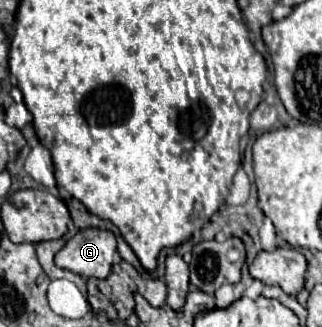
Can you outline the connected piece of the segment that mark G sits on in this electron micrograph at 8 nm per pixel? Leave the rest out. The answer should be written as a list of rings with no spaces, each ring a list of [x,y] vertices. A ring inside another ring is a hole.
[[[80,230],[56,254],[56,266],[70,270],[82,278],[106,278],[112,270],[116,254],[116,238],[110,230]]]

